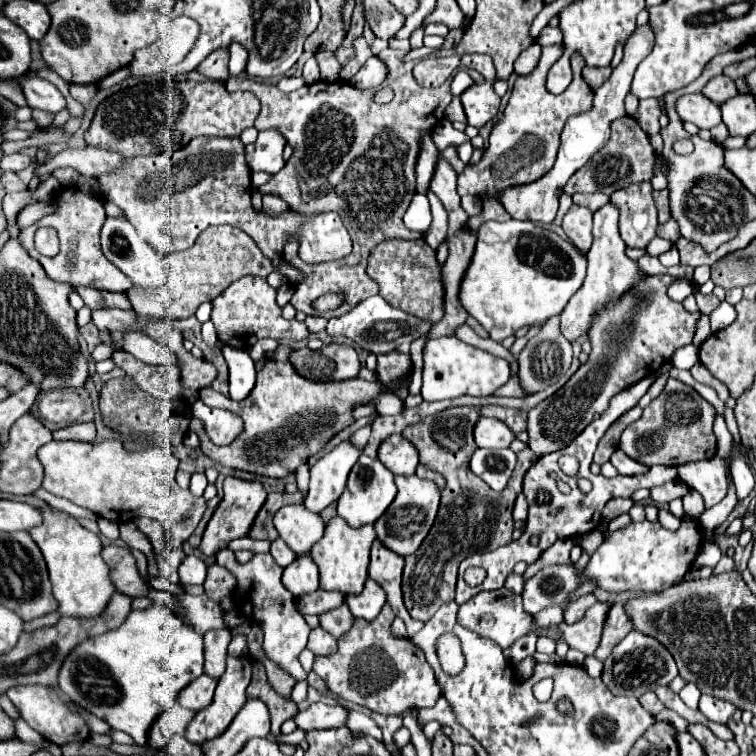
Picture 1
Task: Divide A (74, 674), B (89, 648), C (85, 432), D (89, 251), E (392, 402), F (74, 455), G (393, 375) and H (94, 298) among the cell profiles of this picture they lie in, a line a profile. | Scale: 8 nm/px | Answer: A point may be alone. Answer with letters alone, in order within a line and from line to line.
A B
C
D
E
F
G
H

